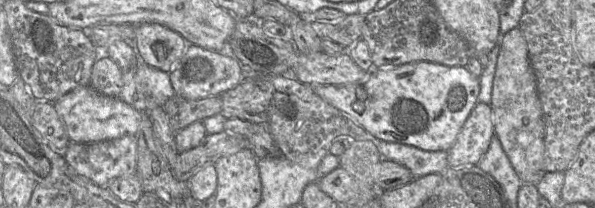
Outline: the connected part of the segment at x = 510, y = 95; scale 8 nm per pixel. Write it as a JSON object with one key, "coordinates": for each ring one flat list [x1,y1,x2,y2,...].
{"coordinates":[[518,27,504,34,493,80,491,107,495,135,522,183,536,185,542,176,545,126,537,80,528,47]]}

